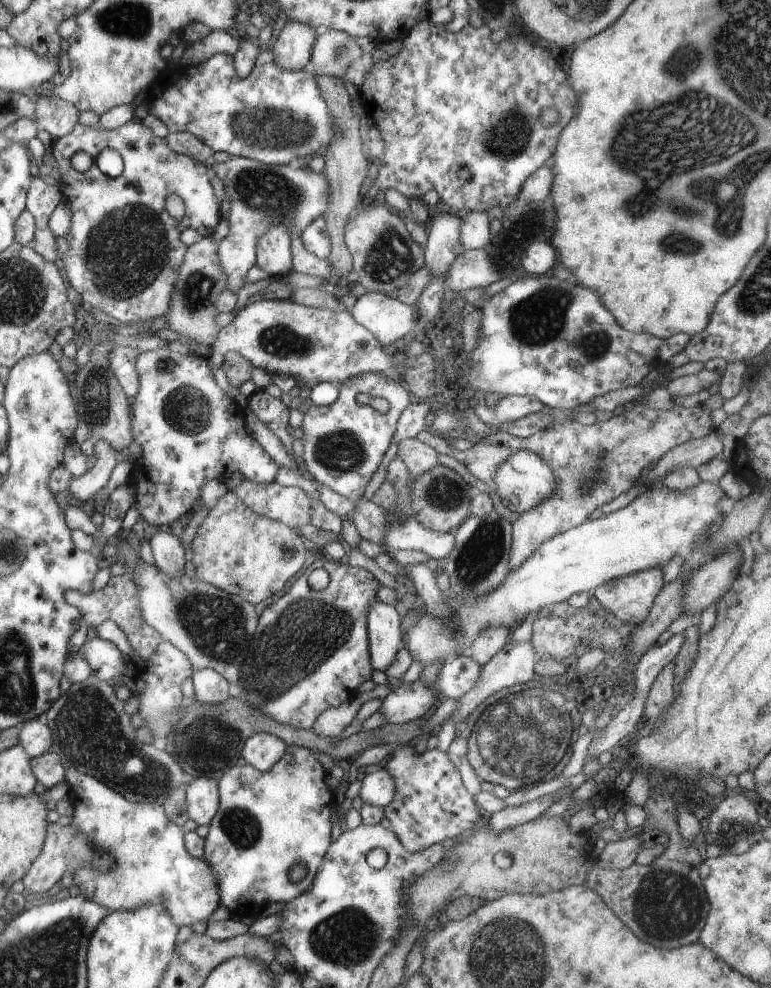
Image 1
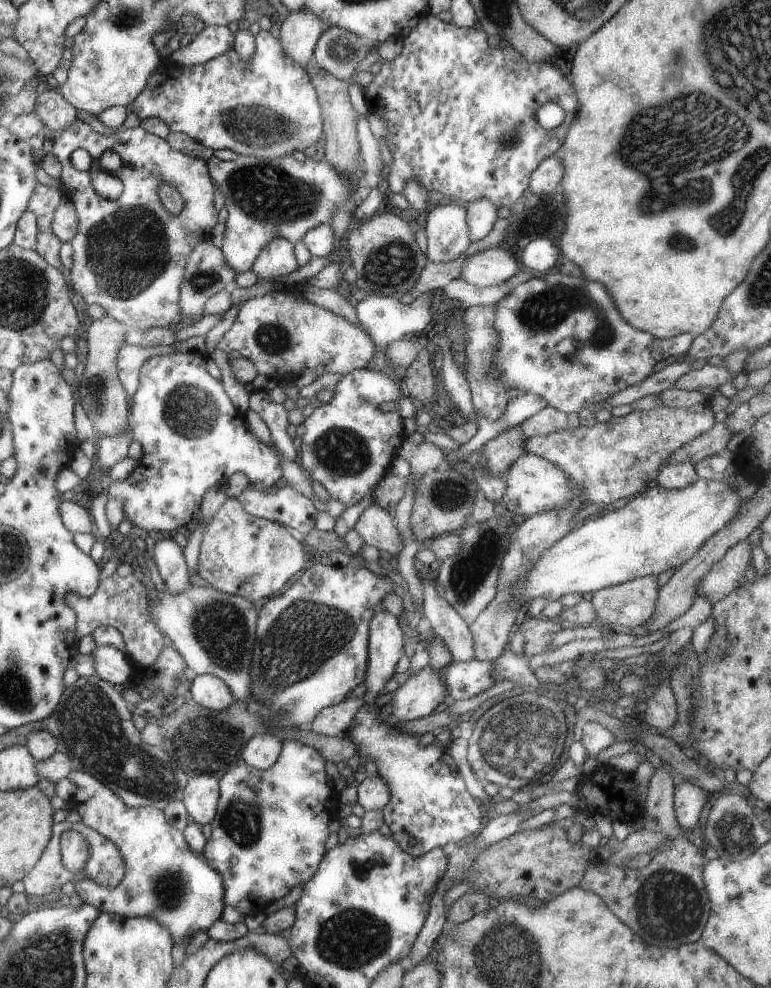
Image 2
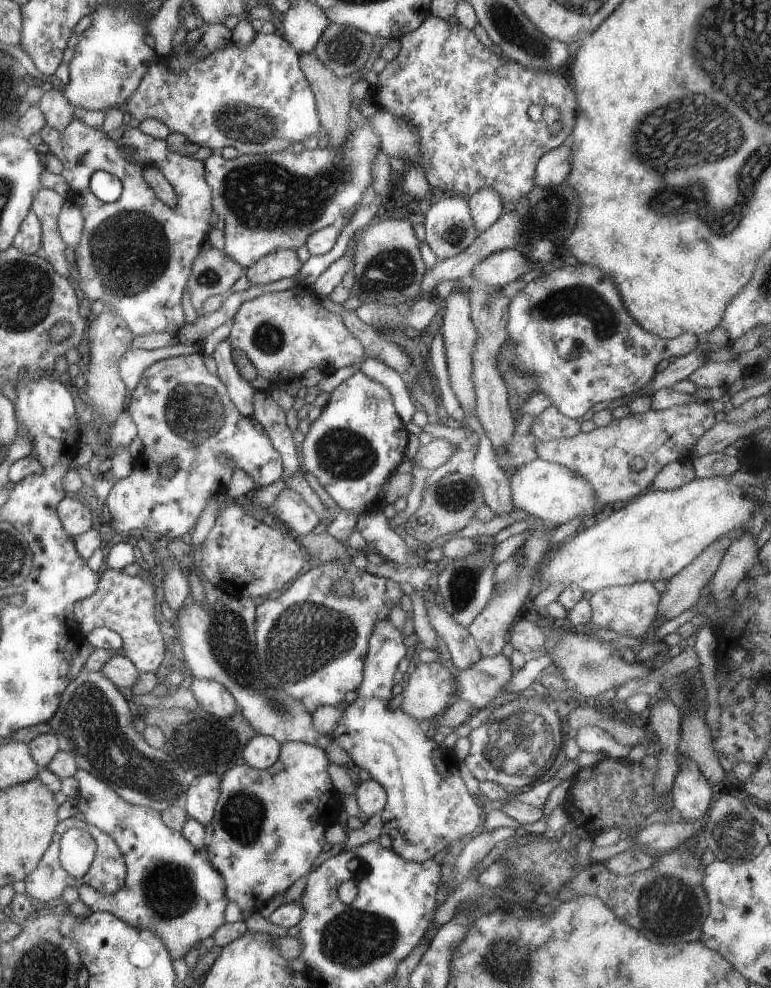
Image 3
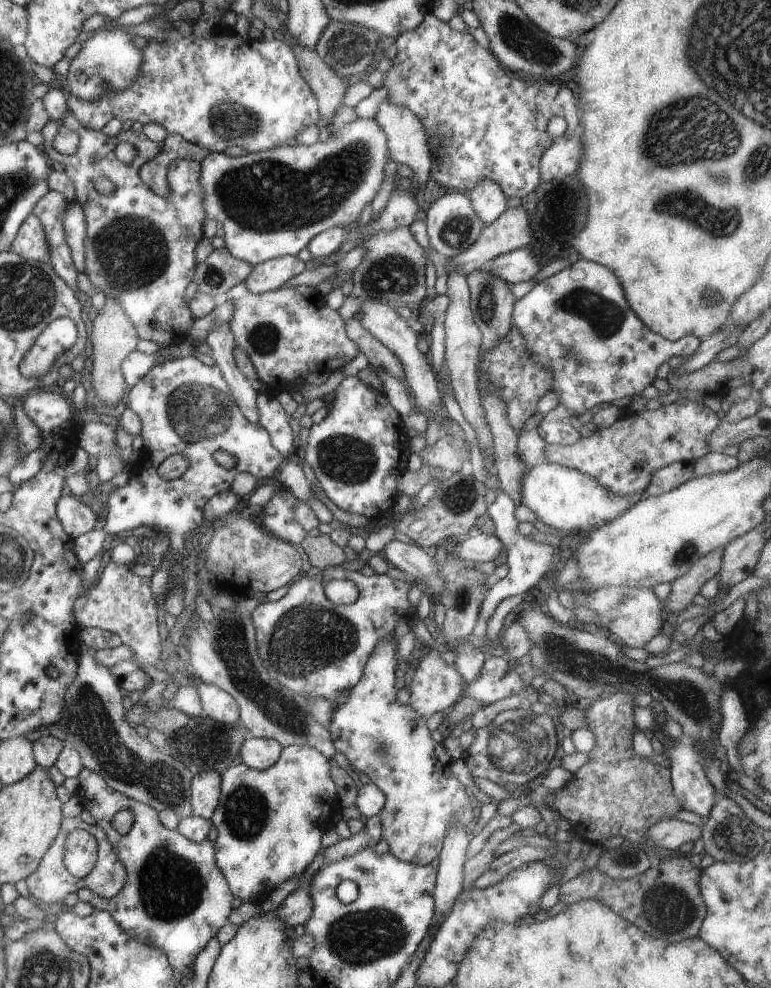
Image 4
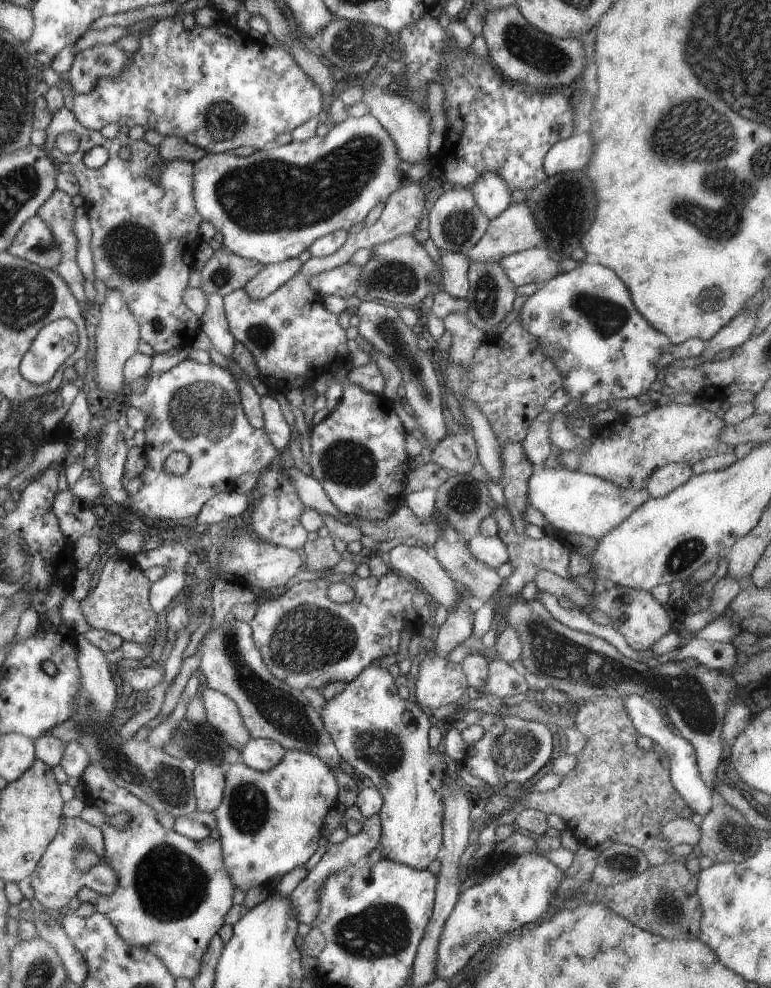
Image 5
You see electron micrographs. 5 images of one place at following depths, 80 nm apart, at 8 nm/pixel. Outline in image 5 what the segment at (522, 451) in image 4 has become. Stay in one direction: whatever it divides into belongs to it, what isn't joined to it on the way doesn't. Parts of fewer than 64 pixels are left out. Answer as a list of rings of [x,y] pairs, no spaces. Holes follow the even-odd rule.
[[[541,411],[530,423],[525,438],[520,442],[525,456],[531,464],[541,467],[542,462],[553,452],[549,442],[549,425],[552,413]]]

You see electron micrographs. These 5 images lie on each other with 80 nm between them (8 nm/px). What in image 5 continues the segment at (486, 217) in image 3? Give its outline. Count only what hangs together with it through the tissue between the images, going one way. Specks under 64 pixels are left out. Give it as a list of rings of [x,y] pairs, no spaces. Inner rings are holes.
[[[485,171],[479,174],[470,184],[475,204],[489,219],[503,212],[511,199],[507,183],[497,174]]]

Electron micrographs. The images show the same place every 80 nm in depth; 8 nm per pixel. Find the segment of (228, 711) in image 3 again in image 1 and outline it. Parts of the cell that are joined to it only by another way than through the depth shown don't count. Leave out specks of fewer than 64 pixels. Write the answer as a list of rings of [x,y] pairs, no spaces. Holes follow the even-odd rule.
[[[203,668],[191,674],[193,681],[194,701],[208,704],[219,704],[229,697],[231,685],[215,670]]]

